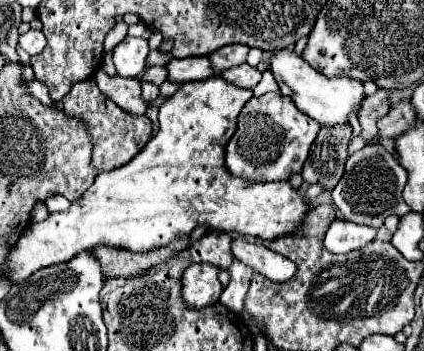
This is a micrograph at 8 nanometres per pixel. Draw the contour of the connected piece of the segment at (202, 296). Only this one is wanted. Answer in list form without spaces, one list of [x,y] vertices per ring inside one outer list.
[[[192,264],[182,276],[182,298],[188,306],[202,308],[216,304],[222,294],[218,268],[212,264]]]

